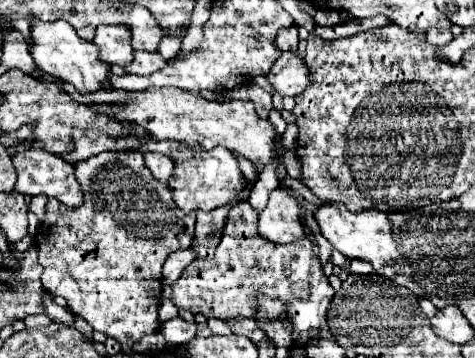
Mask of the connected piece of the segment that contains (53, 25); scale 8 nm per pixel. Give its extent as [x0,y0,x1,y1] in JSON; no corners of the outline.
[31,20,113,94]

